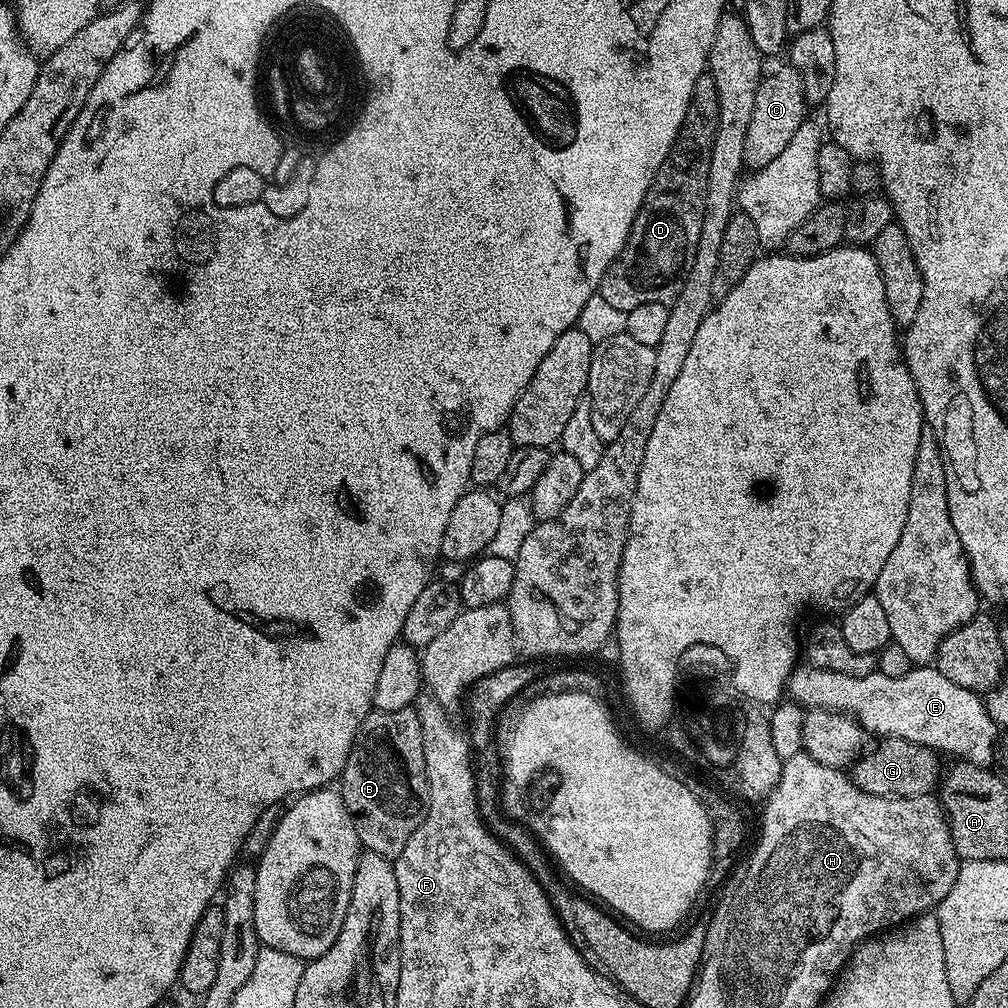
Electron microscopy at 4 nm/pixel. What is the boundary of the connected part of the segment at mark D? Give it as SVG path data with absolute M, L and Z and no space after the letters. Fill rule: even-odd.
M705 74L694 86L680 133L648 188L626 238L626 246L620 251L619 258L608 267L600 283L598 295L606 298L614 310L628 313L634 310L634 306L643 306L646 302L672 304L690 274L690 266L698 250L698 234L702 234L715 107L716 87L711 75Z

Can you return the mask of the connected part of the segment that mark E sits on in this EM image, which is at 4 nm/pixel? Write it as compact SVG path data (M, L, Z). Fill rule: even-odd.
M800 666L793 671L792 676L788 679L788 687L786 689L787 695L791 697L797 704L803 706L805 709L811 710L814 708L827 708L830 712L839 712L845 717L851 718L864 729L865 733L871 734L872 732L876 738L891 738L894 740L905 740L906 742L914 742L915 744L921 744L927 748L935 750L937 753L945 754L949 752L950 755L956 756L952 758L959 758L961 761L978 764L981 766L991 765L994 757L998 752L998 725L995 720L992 719L990 713L988 713L985 701L981 699L977 693L966 690L962 686L958 686L954 682L950 682L950 678L942 678L942 674L934 666L916 666L913 667L911 672L902 674L902 678L886 678L886 674L881 672L872 672L869 676L863 676L862 678L854 678L850 674L838 674L837 672L831 672L830 670L818 670L811 666Z

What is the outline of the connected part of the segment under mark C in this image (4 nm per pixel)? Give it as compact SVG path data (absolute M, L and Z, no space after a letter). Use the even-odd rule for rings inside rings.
M785 66L771 72L761 79L758 94L754 94L754 111L750 114L750 126L746 130L744 163L752 170L766 167L782 149L790 146L790 138L794 138L806 123L804 111L810 108L802 90L802 78L795 68Z

